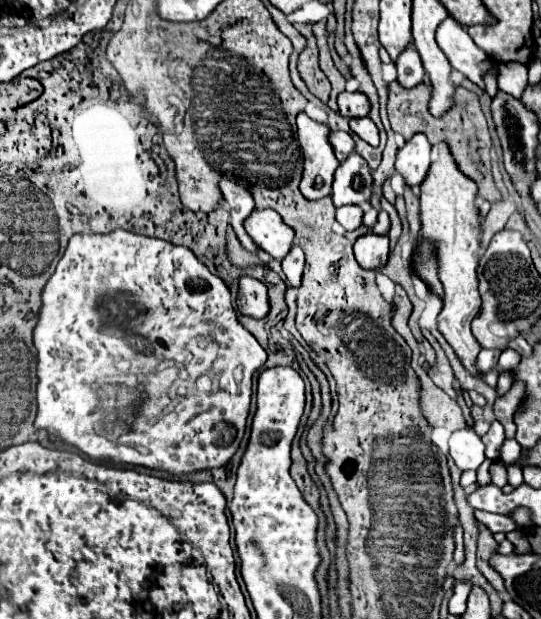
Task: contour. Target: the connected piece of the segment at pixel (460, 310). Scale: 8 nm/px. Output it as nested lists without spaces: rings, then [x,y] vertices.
[[[440,141],[434,147],[434,161],[420,185],[420,223],[422,237],[436,247],[438,257],[438,279],[444,287],[442,309],[438,313],[438,329],[448,339],[448,343],[456,349],[464,367],[478,375],[474,367],[476,355],[480,351],[478,343],[470,343],[464,347],[464,341],[474,341],[470,333],[470,323],[480,309],[478,291],[478,251],[480,251],[480,233],[482,233],[482,217],[476,207],[478,185],[460,171],[456,159],[446,141]]]

